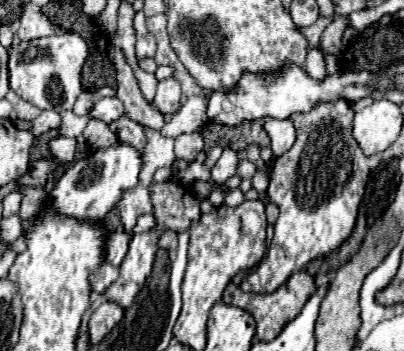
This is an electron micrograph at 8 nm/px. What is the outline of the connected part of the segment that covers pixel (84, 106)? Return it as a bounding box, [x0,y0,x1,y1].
[73,87,116,116]

